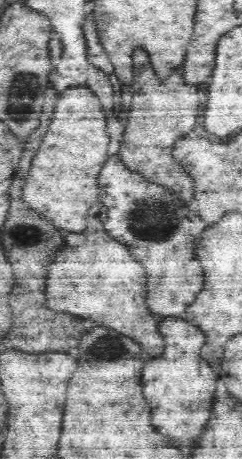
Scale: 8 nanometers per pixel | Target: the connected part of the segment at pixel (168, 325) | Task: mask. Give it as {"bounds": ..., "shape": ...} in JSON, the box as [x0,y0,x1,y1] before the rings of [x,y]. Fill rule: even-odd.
{"bounds":[141,315,215,437],"shape":[[[181,315],[159,318],[158,331],[165,342],[163,353],[143,367],[141,377],[143,395],[153,409],[153,425],[163,433],[195,437],[209,417],[211,397],[215,391],[211,365],[201,357],[205,334]]]}

